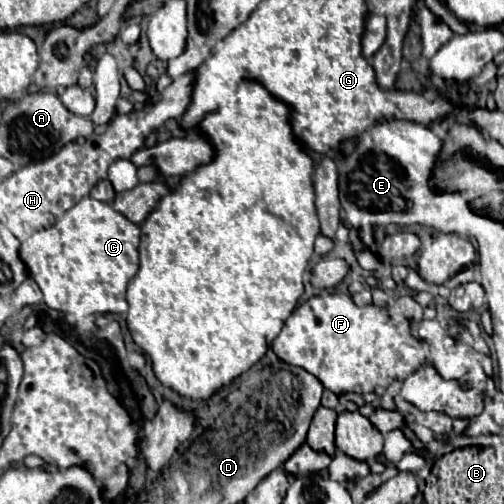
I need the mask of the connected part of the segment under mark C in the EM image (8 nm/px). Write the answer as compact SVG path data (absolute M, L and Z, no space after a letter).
M86 196L80 202L76 202L70 210L66 210L54 226L44 228L26 242L22 242L20 256L26 262L30 276L42 290L48 308L66 312L70 306L76 306L78 312L88 316L110 312L110 308L106 306L108 300L116 300L124 294L130 278L134 278L134 274L138 272L138 244L140 244L140 228L136 224L120 216L110 204Z

